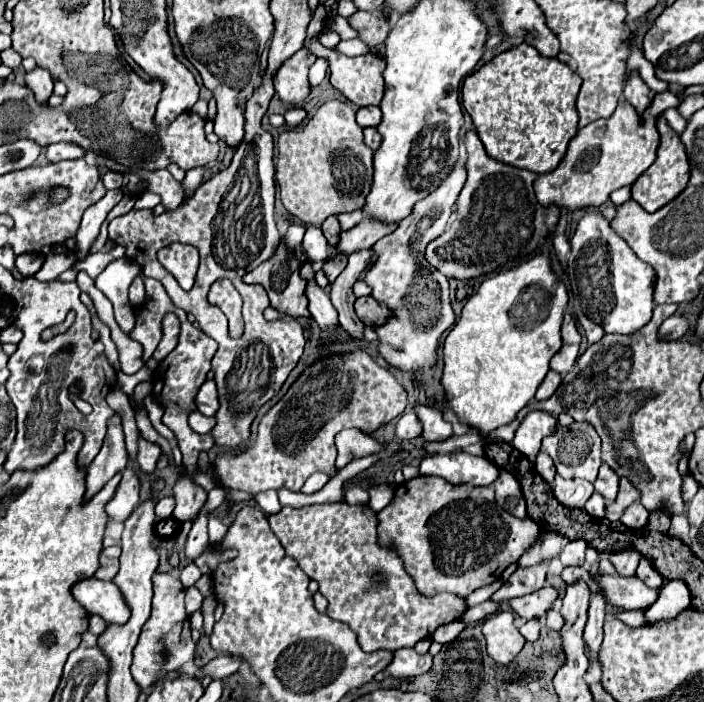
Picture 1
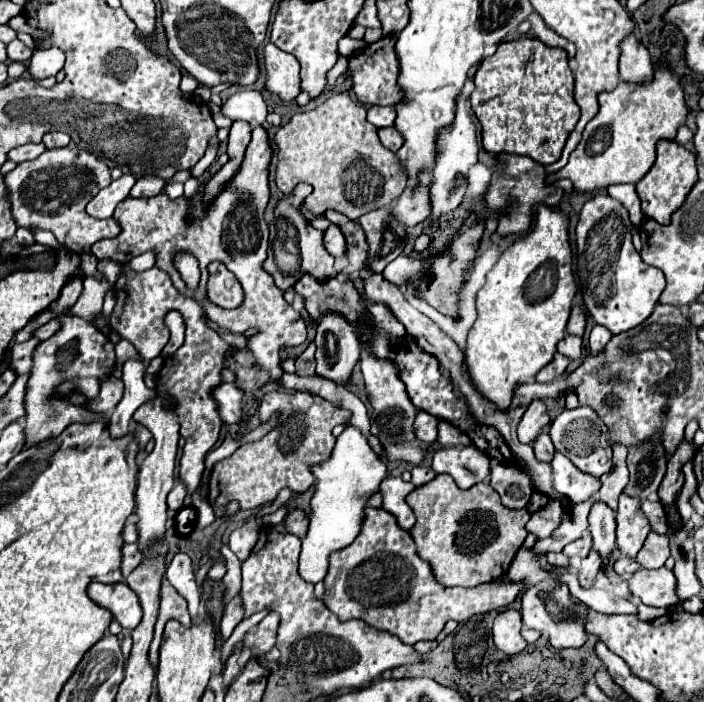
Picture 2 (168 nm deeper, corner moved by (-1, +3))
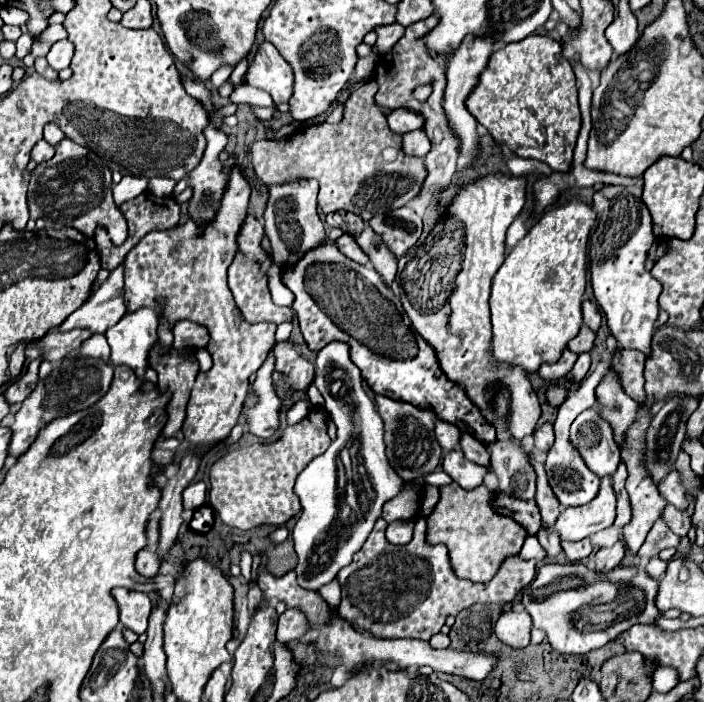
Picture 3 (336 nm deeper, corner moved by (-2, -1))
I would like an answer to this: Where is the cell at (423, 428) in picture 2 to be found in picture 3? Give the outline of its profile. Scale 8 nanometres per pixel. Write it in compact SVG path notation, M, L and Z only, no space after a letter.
M436 420L434 434L436 434L436 440L438 440L438 444L442 446L444 452L450 452L450 450L458 448L458 442L460 442L460 430L458 430L454 424L444 422L444 420Z

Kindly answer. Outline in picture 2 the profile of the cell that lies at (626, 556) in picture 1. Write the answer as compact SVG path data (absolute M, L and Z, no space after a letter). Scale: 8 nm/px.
M621 494L615 516L617 516L617 546L625 556L635 558L647 534L651 532L649 520L641 510L641 500Z

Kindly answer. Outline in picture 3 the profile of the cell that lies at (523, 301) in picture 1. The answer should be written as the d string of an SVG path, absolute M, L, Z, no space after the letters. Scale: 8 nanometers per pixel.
M570 202L566 206L550 208L528 230L528 234L506 256L492 278L490 312L492 312L492 352L498 362L520 366L534 374L542 364L558 360L566 344L578 334L582 326L582 294L586 290L586 242L596 224L594 210L584 202Z

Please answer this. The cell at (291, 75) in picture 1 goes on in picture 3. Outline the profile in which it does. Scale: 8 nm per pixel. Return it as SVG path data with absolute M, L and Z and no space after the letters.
M264 42L246 72L246 82L250 86L266 90L272 96L274 104L282 104L292 96L294 72L290 64L280 56L280 52L270 42Z

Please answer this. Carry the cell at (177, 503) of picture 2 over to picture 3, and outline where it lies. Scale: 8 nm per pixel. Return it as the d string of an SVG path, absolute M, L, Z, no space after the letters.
M194 482L182 492L182 504L184 510L194 510L200 508L206 500L206 484L204 482Z

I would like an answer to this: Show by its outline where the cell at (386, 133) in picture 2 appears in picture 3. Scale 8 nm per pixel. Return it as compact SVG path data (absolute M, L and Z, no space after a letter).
M422 130L406 132L402 136L402 150L408 156L426 156L430 150L430 140L426 138L426 134Z

